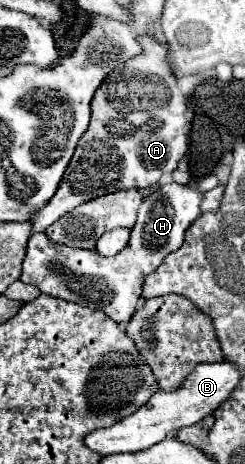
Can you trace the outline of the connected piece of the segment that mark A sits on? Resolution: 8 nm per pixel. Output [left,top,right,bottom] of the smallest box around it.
[31,36,189,232]

